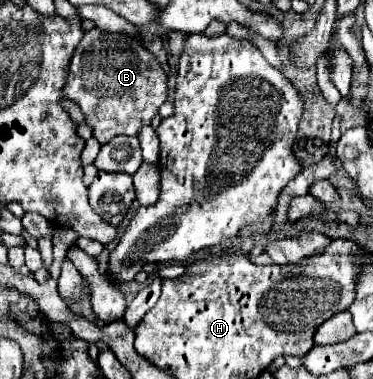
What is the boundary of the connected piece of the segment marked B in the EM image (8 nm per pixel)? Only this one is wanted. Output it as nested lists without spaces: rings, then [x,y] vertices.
[[[91,29],[73,53],[63,93],[81,107],[93,127],[93,137],[103,145],[117,135],[137,135],[141,127],[151,125],[151,119],[167,101],[167,89],[163,67],[141,41],[123,33]]]

